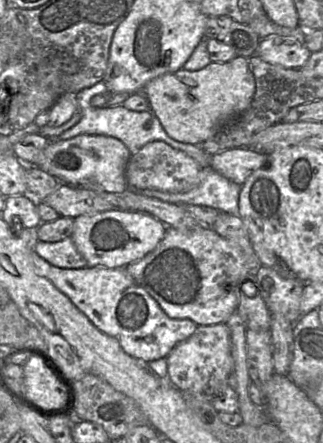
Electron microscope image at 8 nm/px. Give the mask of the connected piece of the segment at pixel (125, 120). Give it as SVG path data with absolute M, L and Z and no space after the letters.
M100 81L92 87L82 89L75 94L78 111L81 112L81 119L77 124L57 136L46 137L49 144L64 141L78 135L103 135L110 136L120 140L130 151L131 155L137 153L144 145L153 141L163 141L174 149L185 152L193 158L201 168L208 167L211 155L206 153L199 145L186 144L172 139L162 127L158 118L153 114L151 109L144 112L135 112L125 108L123 105L114 107L95 108L91 106L91 99L98 94L108 92L104 81Z

